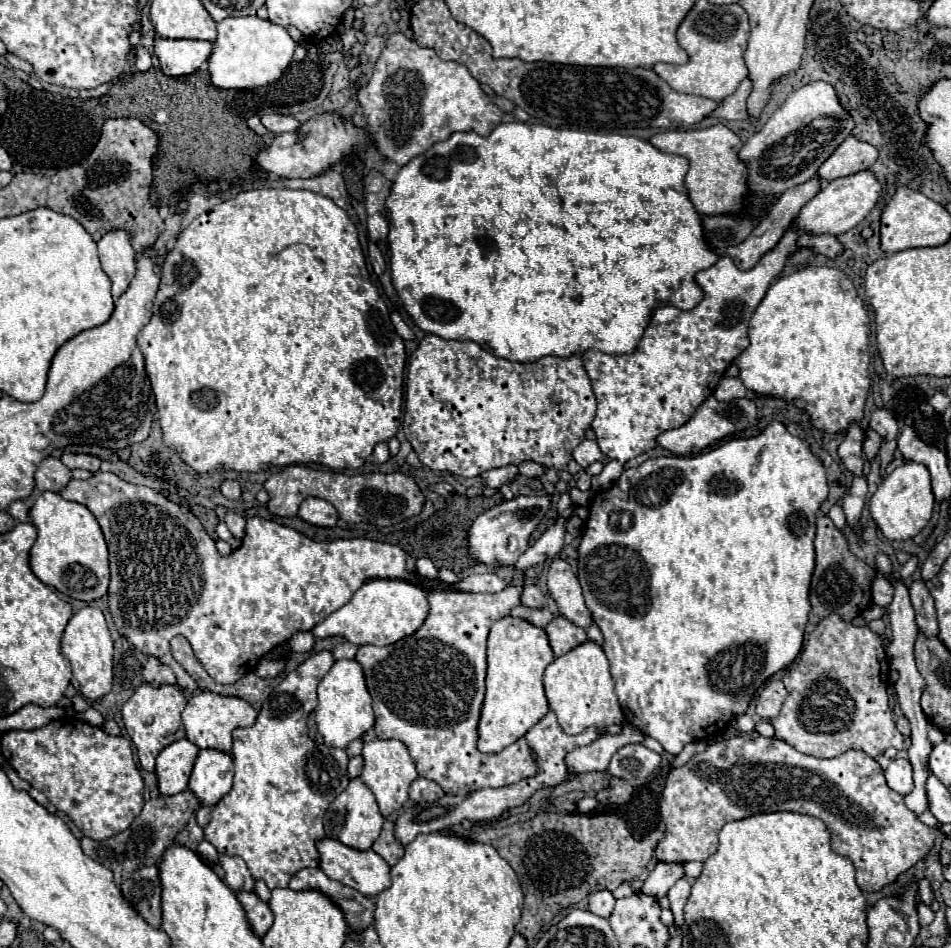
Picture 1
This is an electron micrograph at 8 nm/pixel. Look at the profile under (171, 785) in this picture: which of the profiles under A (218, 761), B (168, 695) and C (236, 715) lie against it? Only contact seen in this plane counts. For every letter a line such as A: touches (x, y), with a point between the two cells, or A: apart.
A: touches (192, 768)
B: touches (164, 748)
C: touches (193, 743)

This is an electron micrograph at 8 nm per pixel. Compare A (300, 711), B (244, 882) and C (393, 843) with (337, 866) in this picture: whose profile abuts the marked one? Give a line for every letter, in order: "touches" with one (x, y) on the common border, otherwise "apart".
A: touches (318, 851)
B: apart
C: touches (381, 856)

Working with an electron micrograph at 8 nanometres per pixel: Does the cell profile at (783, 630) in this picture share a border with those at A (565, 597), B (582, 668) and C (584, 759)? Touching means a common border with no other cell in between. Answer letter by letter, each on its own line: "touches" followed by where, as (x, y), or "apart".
A: touches (583, 597)
B: touches (613, 683)
C: touches (636, 727)

